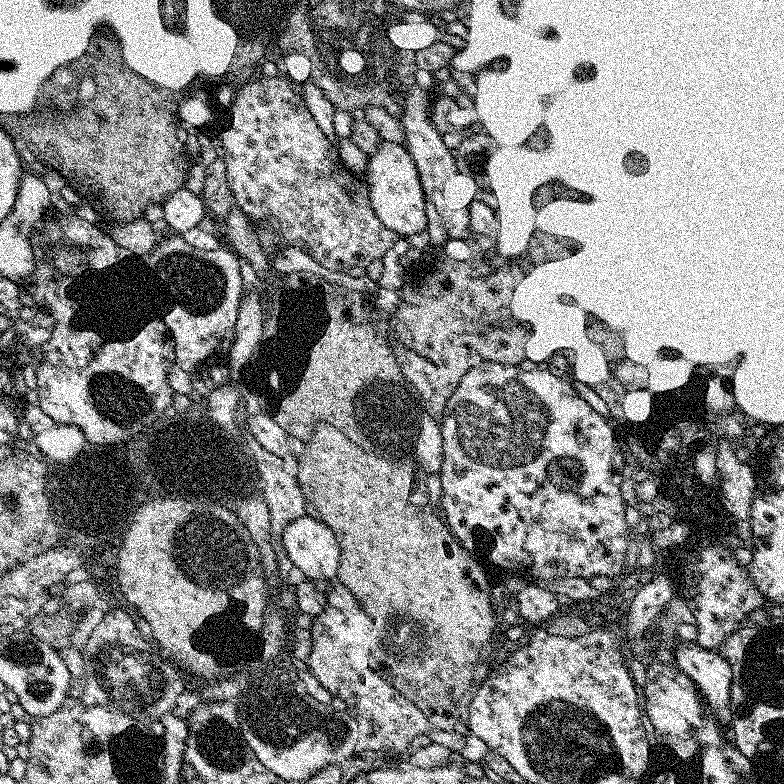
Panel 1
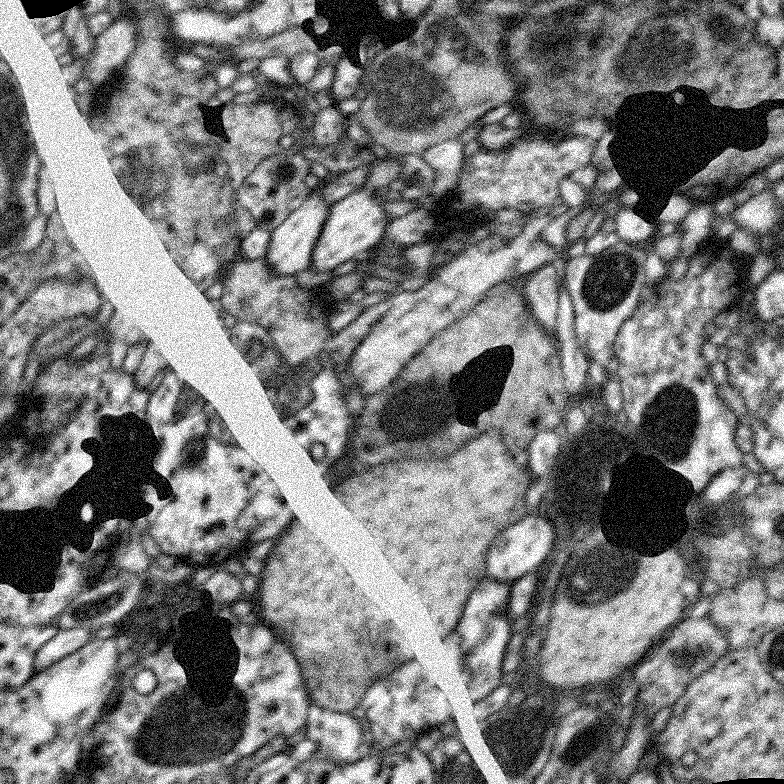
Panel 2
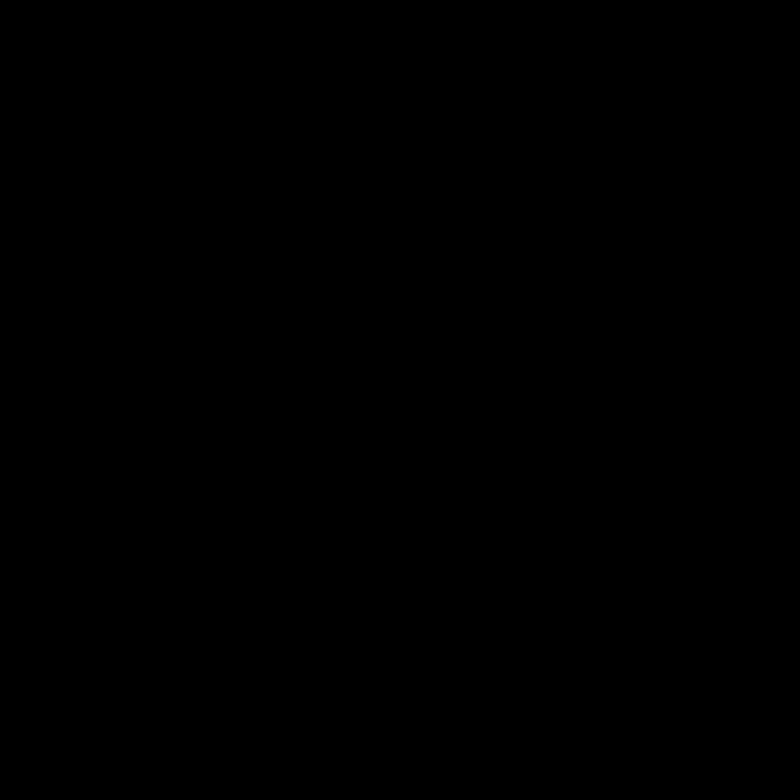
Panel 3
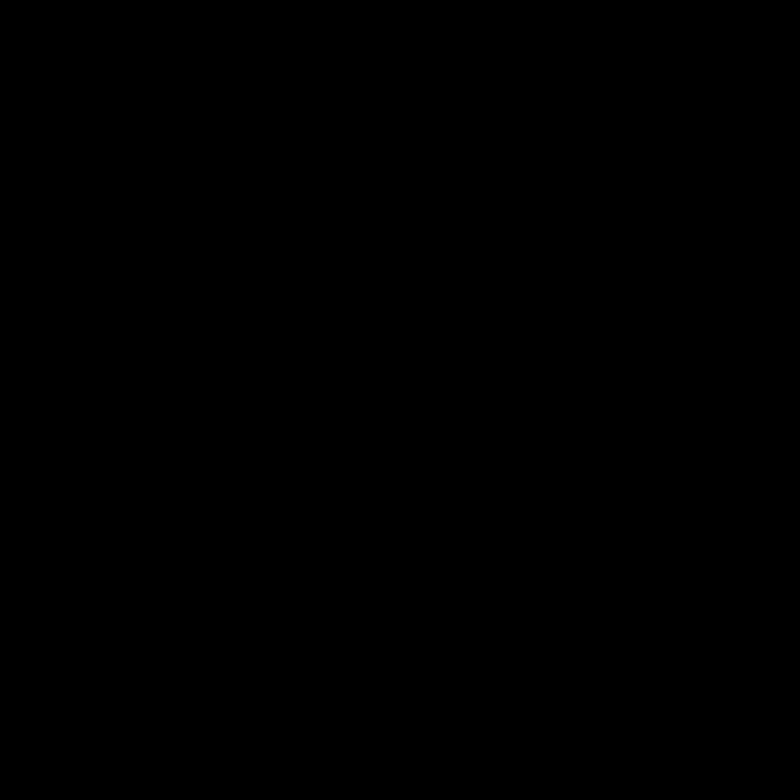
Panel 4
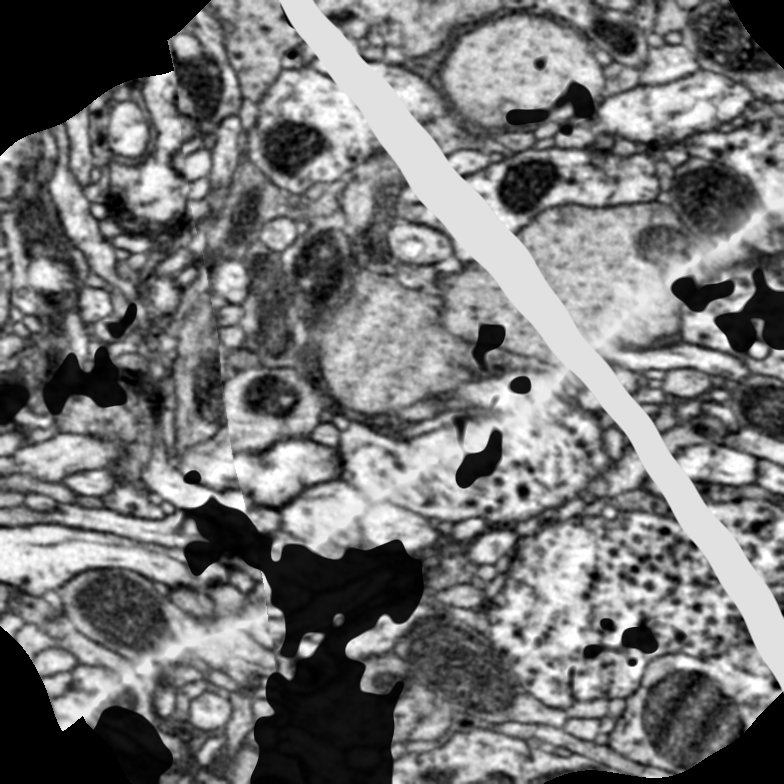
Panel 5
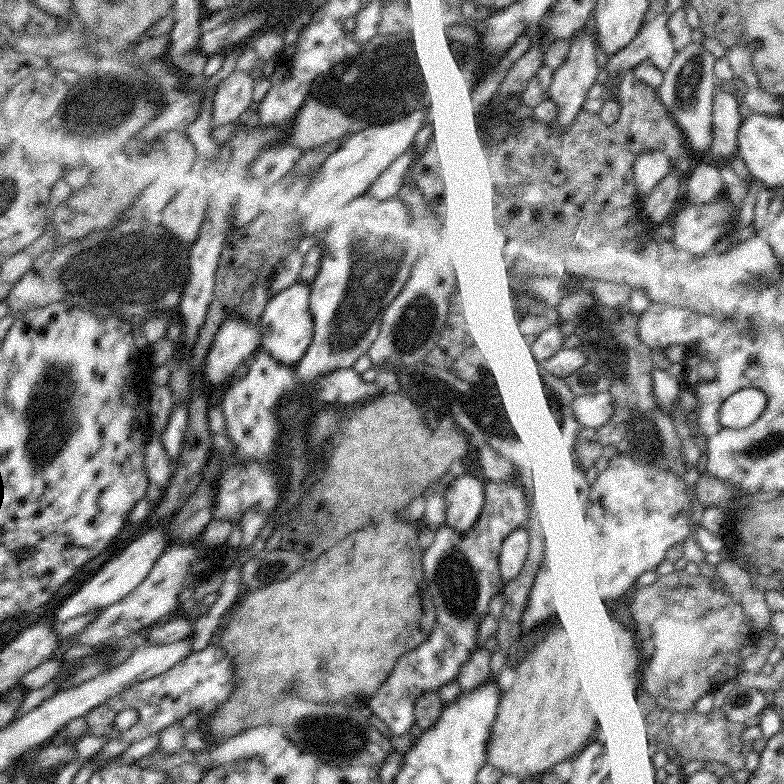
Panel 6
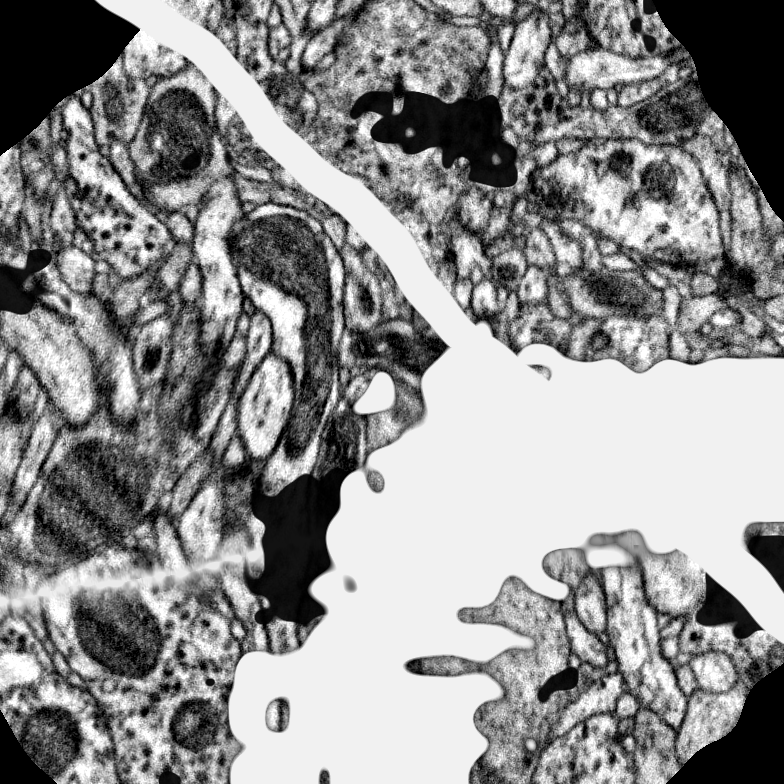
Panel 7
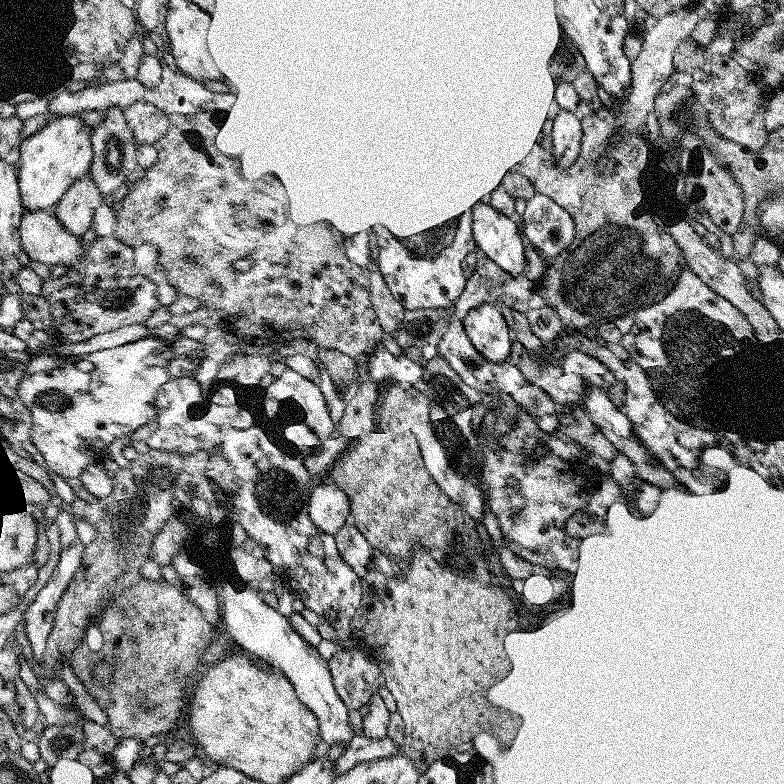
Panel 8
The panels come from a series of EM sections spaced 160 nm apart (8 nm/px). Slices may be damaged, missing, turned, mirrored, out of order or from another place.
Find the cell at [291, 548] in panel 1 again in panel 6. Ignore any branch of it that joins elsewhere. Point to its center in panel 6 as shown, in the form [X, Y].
[463, 505]

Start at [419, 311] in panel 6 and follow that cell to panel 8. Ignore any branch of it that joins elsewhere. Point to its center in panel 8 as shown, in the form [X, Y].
[389, 313]

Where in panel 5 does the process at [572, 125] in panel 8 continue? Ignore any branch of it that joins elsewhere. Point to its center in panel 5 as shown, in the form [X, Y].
[208, 710]

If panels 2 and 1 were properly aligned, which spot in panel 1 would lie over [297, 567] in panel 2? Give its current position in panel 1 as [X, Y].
[468, 597]

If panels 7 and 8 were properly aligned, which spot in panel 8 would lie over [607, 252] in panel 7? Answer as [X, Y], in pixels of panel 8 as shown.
[147, 420]

